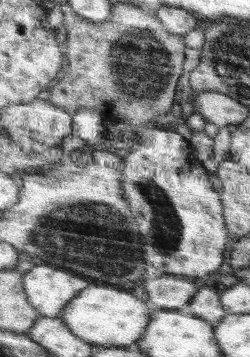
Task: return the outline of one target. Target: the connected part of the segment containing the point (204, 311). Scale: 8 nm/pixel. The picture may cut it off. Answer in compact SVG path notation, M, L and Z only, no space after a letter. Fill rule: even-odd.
M202 285L197 296L182 308L186 313L200 316L205 320L211 321L215 326L218 325L230 312L222 305L222 293L215 292L213 288Z

